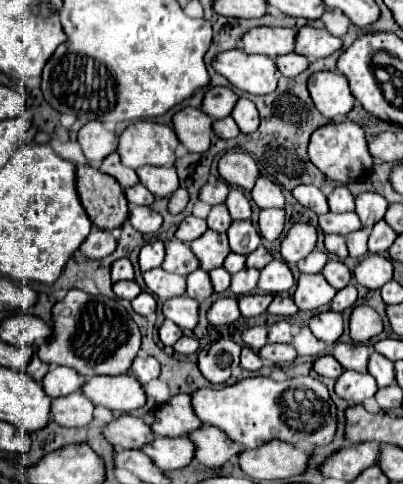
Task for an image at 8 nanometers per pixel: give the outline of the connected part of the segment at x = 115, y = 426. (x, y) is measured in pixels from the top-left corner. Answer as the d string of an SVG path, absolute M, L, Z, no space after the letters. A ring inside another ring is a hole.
M121 414L121 416L113 418L109 424L103 426L101 434L117 450L119 448L123 448L123 450L125 448L141 448L155 438L149 424L145 424L141 418L131 416L131 414Z

